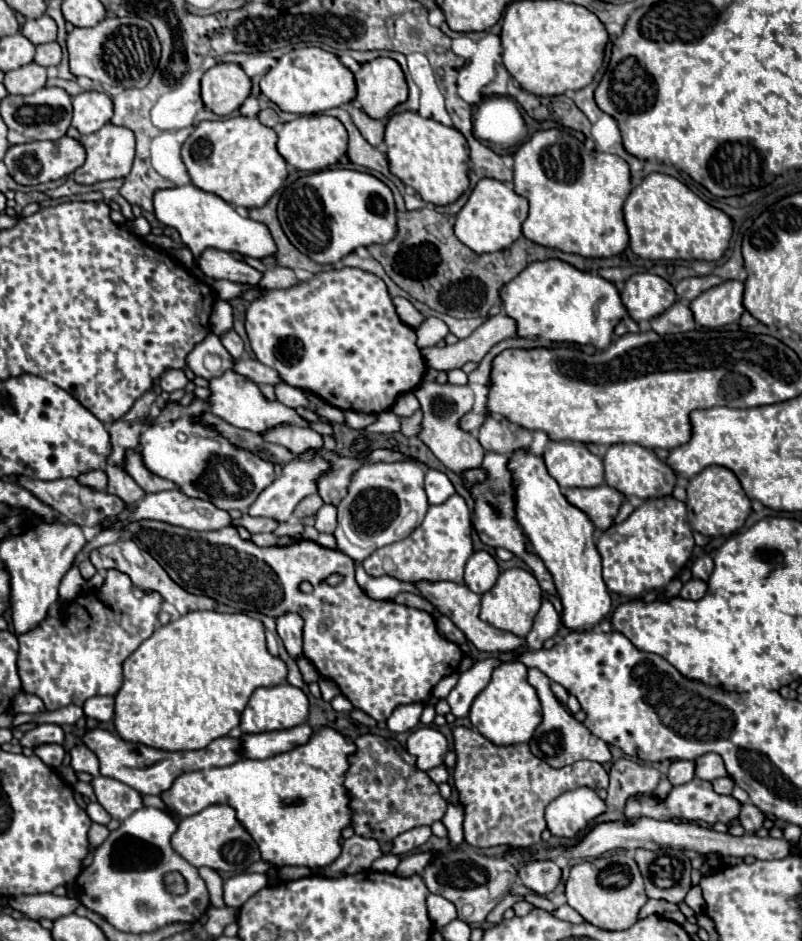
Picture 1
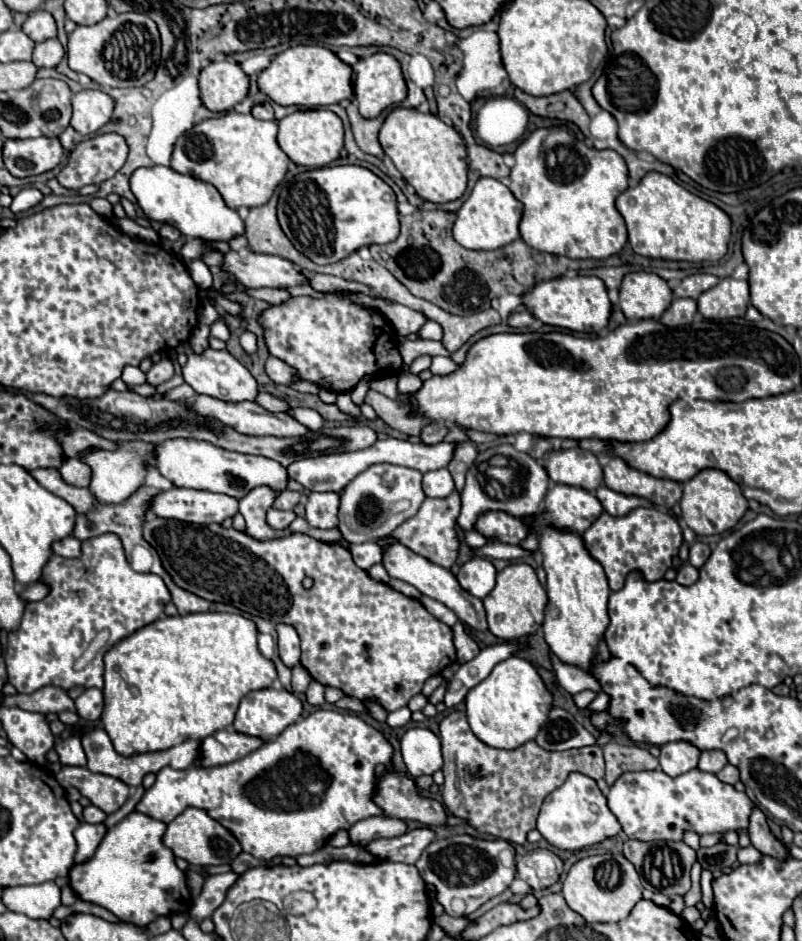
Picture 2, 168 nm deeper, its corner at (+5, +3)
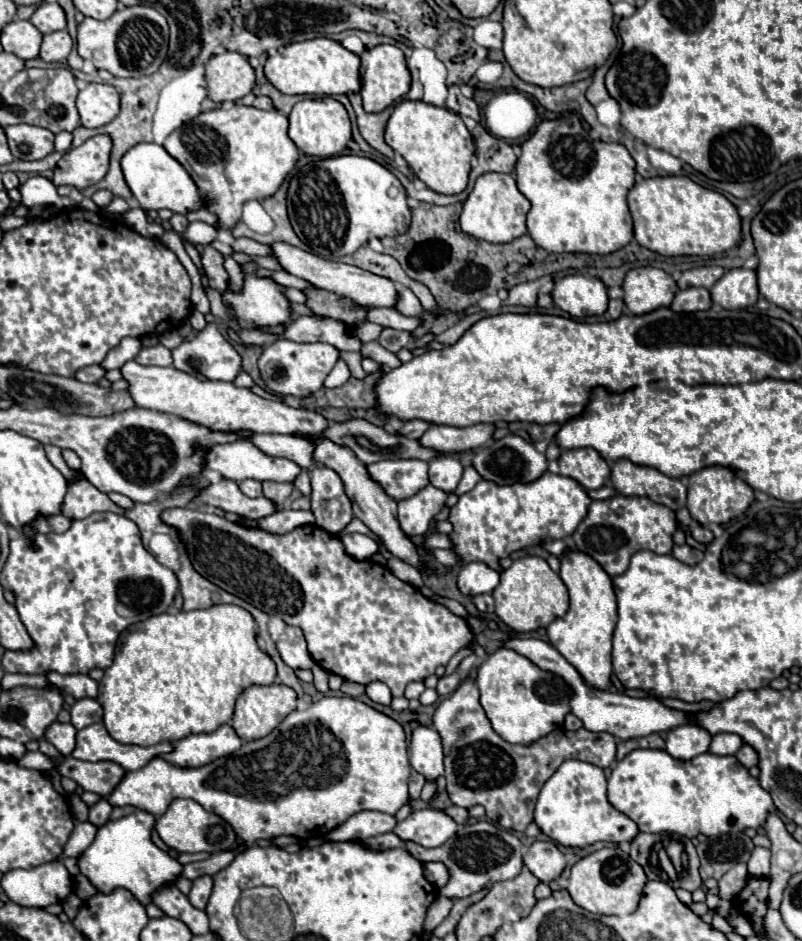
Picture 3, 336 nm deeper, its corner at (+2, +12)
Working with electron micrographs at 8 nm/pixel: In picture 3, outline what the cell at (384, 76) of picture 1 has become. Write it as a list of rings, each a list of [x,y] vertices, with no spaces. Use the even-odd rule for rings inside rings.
[[[380,44],[366,50],[362,56],[362,100],[366,112],[382,112],[410,90],[410,72],[406,68],[404,52],[392,44]]]

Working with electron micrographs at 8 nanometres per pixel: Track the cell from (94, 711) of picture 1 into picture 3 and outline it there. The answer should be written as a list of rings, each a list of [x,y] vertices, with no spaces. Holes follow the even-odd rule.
[[[48,672],[46,674],[48,682],[62,688],[66,694],[74,696],[76,700],[88,696],[96,698],[98,696],[98,682],[92,680],[88,674],[58,674],[58,672]]]

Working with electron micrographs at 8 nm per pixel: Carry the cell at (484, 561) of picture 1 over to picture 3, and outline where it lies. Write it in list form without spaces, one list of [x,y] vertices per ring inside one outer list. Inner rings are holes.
[[[480,562],[466,564],[458,574],[458,590],[468,598],[492,592],[498,586],[498,582],[500,574]]]

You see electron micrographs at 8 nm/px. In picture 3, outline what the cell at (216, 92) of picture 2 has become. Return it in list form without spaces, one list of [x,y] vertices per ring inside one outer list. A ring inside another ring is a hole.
[[[238,52],[212,56],[206,64],[208,98],[214,102],[240,100],[254,88],[254,68]]]

